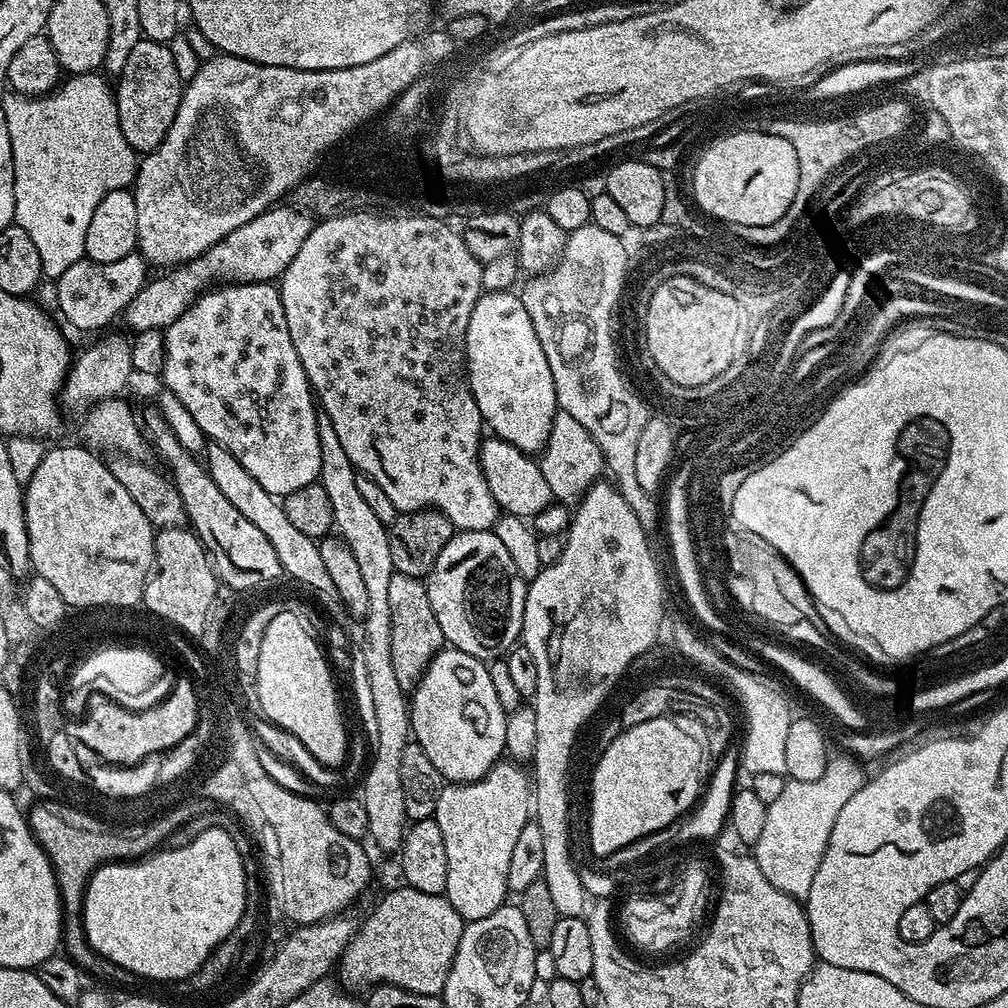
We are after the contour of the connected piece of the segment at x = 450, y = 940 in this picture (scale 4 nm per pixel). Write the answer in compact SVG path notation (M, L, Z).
M407 886L388 892L372 908L372 913L357 927L352 941L340 956L339 983L345 989L371 989L378 984L393 984L414 994L440 996L446 974L458 954L465 921L450 906L447 896L422 894Z

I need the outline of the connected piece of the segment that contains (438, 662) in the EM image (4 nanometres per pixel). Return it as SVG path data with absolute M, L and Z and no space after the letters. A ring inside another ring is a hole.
M445 646L428 663L416 687L410 692L410 711L415 743L426 750L438 774L453 784L481 780L505 755L508 717L494 694L488 664L462 650Z

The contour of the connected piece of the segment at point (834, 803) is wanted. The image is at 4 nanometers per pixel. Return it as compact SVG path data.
M849 754L839 755L829 759L820 778L810 781L789 779L785 783L777 801L767 804L766 823L754 846L758 870L766 874L770 886L801 902L807 901L810 894L814 874L818 874L822 854L826 854L830 842L830 830L834 830L842 806L846 806L866 783L861 761Z

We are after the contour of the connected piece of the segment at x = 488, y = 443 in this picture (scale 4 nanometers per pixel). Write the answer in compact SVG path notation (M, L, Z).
M489 435L480 441L480 465L486 486L490 486L490 494L494 494L494 502L501 513L531 518L538 514L538 510L553 503L550 485L546 483L539 463L529 453L518 450L518 446Z

